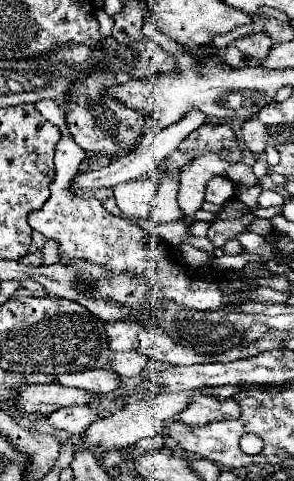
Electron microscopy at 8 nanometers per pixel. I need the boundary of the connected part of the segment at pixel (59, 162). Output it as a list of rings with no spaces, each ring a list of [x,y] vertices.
[[[41,100],[35,104],[37,112],[43,114],[49,122],[53,122],[57,128],[61,128],[61,140],[57,144],[55,152],[55,178],[51,182],[51,196],[43,204],[41,210],[33,212],[29,216],[29,226],[43,234],[47,240],[59,242],[59,262],[69,264],[73,260],[89,260],[93,264],[99,264],[107,268],[111,274],[121,272],[133,272],[133,276],[145,278],[151,282],[153,298],[151,298],[151,312],[163,310],[165,302],[175,302],[179,306],[189,306],[196,310],[219,310],[227,306],[229,294],[237,292],[249,292],[257,290],[259,286],[251,286],[251,280],[257,278],[271,278],[273,274],[267,268],[261,268],[259,272],[245,272],[245,270],[221,270],[219,274],[213,274],[211,278],[207,270],[203,268],[191,268],[183,264],[177,258],[175,246],[167,244],[161,236],[149,234],[147,230],[129,224],[127,220],[111,216],[97,198],[93,196],[79,196],[75,194],[69,184],[73,176],[77,174],[77,166],[81,164],[85,150],[77,146],[77,142],[65,132],[65,112],[55,100]]]

